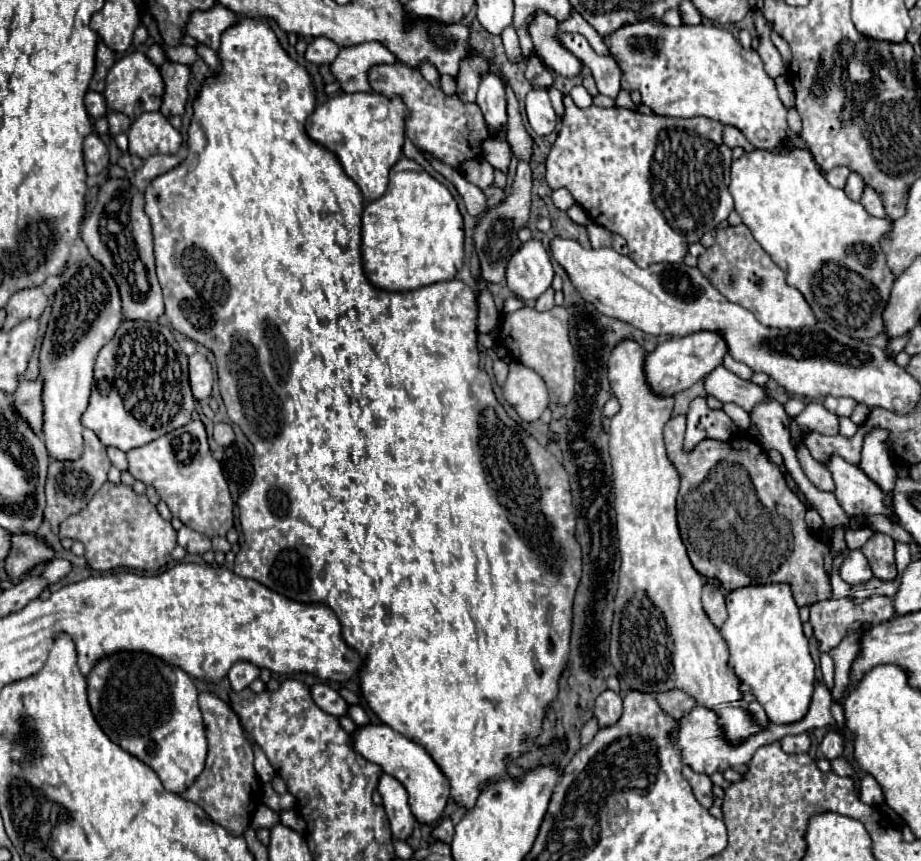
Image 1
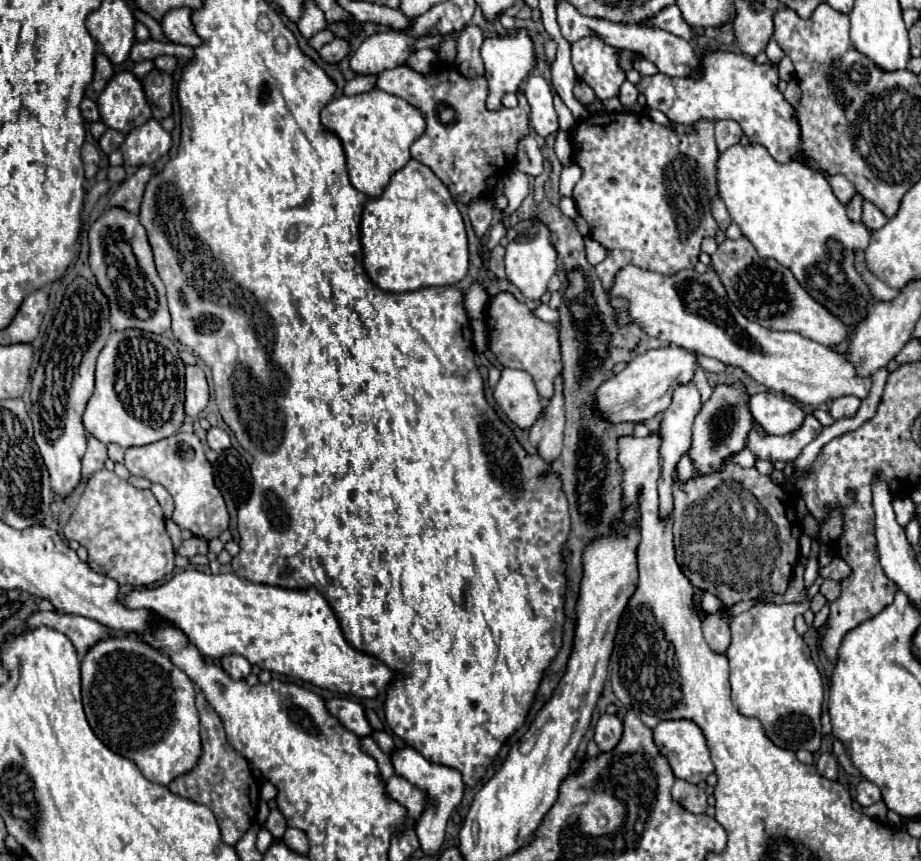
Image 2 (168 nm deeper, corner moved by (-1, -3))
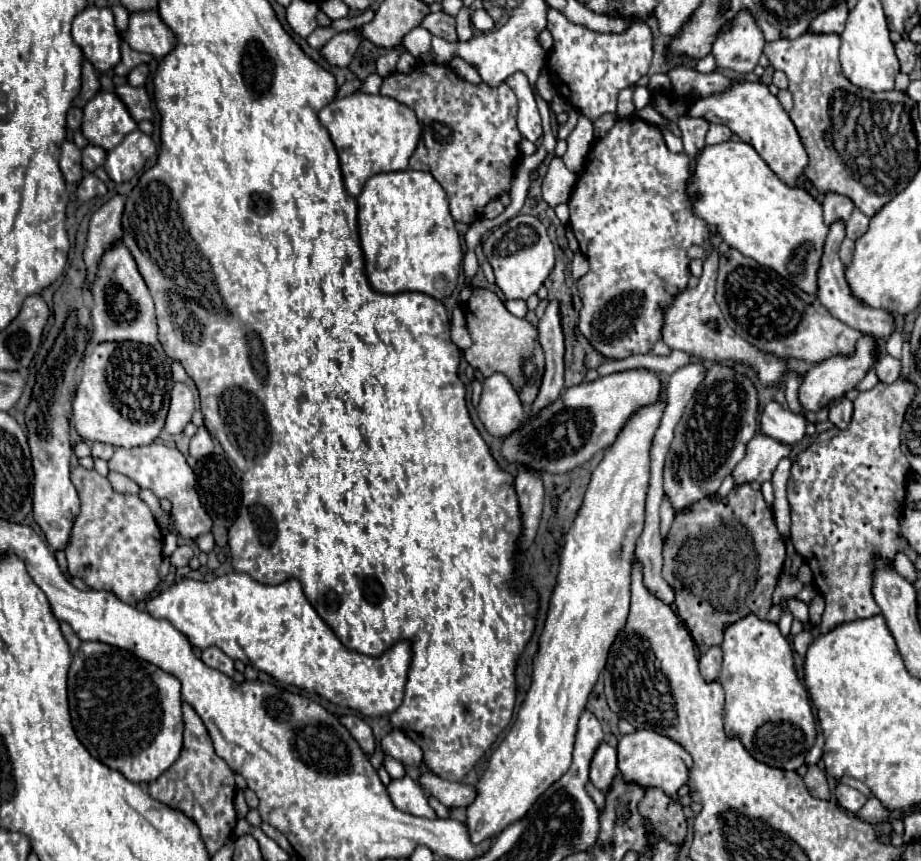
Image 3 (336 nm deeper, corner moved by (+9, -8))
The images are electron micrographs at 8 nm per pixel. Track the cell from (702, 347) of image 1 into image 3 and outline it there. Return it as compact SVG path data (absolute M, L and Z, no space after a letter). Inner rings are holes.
M631 369L599 377L591 383L569 387L555 403L545 407L537 417L527 419L501 447L505 459L523 463L535 471L565 473L589 461L599 449L609 447L625 423L641 407L653 405L661 395L661 377L649 369Z

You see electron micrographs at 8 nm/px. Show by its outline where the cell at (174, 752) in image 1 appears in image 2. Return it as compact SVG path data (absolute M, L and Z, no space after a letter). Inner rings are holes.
M107 636L91 646L81 660L81 692L85 716L95 736L115 754L133 760L147 780L167 786L197 764L201 738L199 714L195 708L195 684L163 652L141 642L137 636Z

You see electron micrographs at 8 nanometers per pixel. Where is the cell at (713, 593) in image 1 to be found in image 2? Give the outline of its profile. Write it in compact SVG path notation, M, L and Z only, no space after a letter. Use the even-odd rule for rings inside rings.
M705 614L703 616L703 634L709 648L717 654L725 654L727 646L731 644L729 622L721 614Z

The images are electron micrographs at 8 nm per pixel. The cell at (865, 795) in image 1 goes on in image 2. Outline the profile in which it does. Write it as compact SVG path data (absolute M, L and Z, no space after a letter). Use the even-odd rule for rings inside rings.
M863 778L863 780L857 784L857 796L855 796L855 800L857 800L861 806L871 806L871 804L875 804L875 802L881 800L881 790L879 790L873 782L869 782L869 780Z

